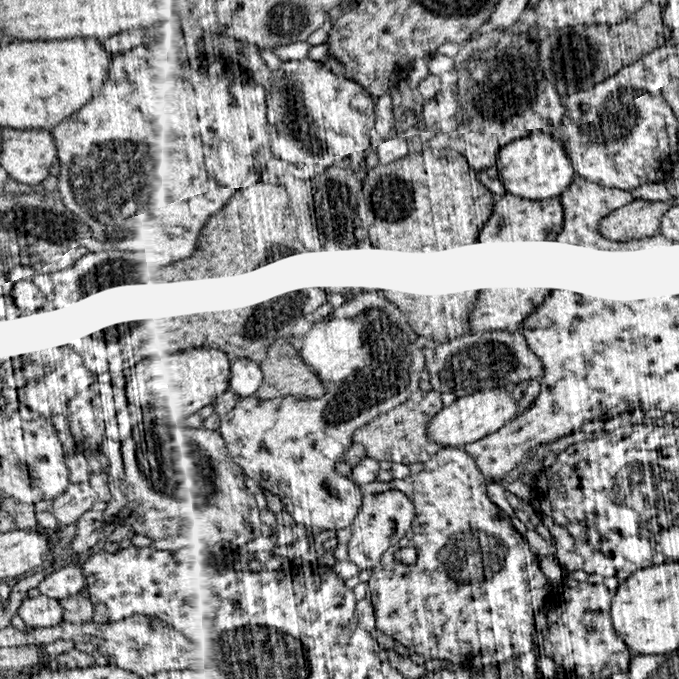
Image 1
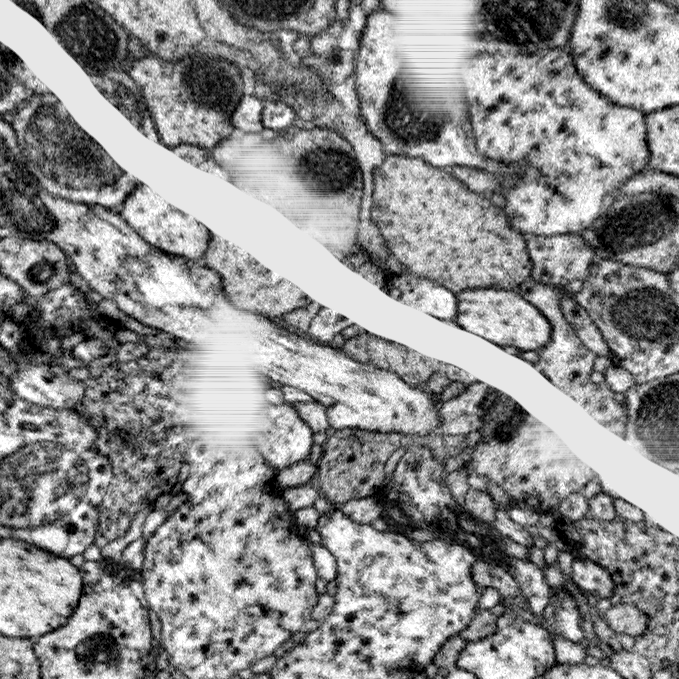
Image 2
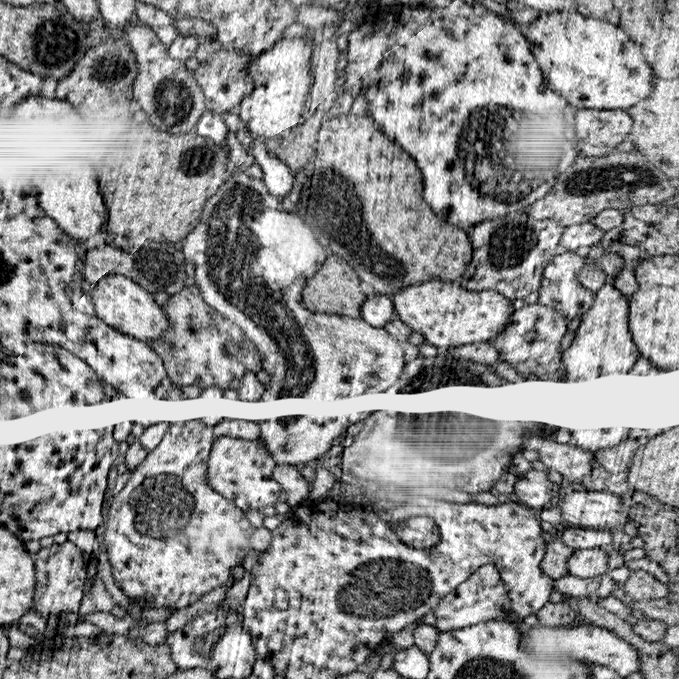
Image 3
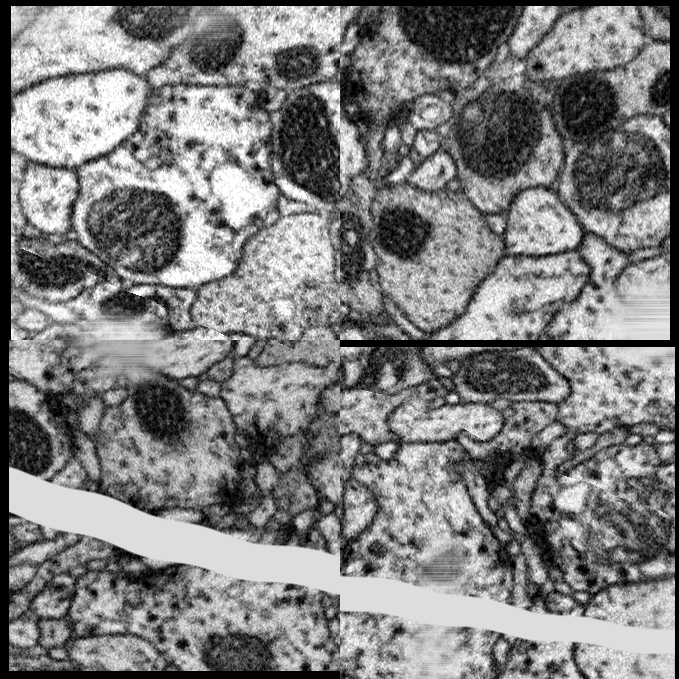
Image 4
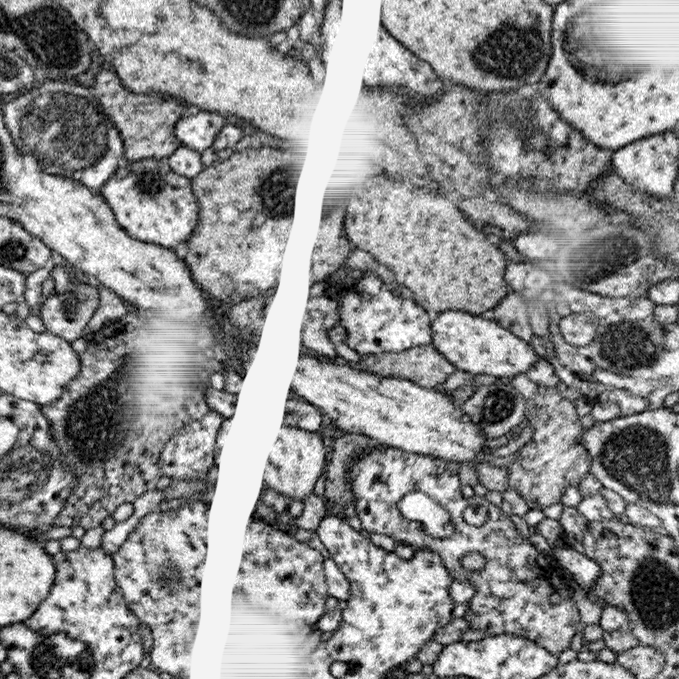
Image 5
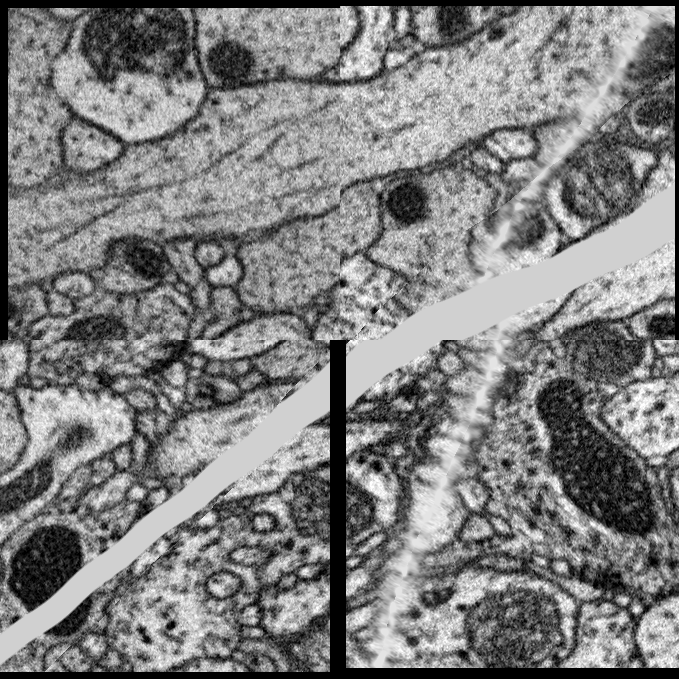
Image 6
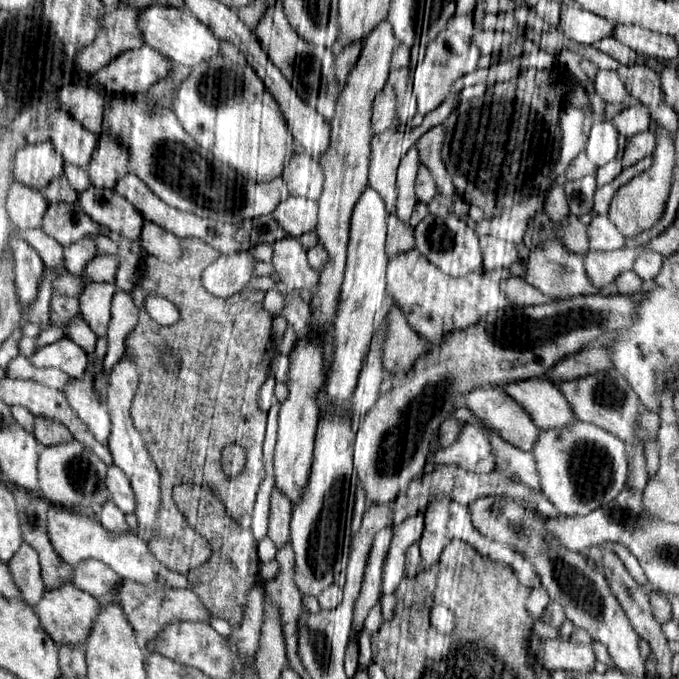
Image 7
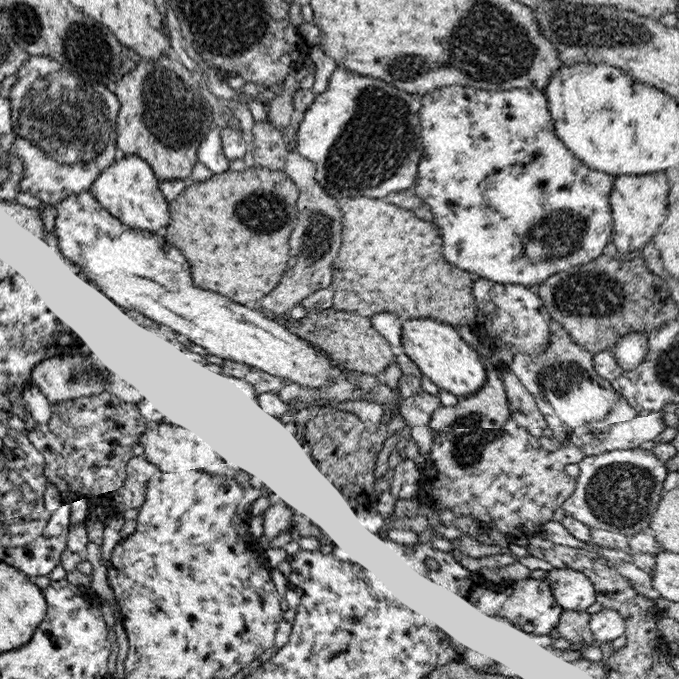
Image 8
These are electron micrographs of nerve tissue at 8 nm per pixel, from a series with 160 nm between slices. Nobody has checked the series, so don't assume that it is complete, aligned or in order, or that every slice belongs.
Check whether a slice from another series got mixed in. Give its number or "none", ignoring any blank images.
7

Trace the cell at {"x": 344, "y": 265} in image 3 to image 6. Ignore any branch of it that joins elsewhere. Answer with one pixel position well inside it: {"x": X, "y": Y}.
{"x": 297, "y": 358}

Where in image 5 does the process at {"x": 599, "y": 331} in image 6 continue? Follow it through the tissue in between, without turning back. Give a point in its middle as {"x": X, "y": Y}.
{"x": 75, "y": 297}

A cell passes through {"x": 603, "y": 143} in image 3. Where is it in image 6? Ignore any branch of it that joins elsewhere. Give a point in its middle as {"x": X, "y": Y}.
{"x": 88, "y": 148}

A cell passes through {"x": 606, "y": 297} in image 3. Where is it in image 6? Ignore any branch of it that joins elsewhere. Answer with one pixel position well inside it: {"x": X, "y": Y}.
{"x": 66, "y": 426}

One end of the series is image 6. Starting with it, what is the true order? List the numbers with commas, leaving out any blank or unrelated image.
6, 5, 2, 8, 4, 1, 3

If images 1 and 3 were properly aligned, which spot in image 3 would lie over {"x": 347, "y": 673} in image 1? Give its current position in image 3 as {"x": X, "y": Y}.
{"x": 289, "y": 609}

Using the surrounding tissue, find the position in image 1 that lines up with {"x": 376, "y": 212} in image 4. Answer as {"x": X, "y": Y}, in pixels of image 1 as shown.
{"x": 360, "y": 174}

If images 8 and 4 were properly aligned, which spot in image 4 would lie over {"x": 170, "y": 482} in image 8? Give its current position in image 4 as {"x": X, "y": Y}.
{"x": 447, "y": 469}

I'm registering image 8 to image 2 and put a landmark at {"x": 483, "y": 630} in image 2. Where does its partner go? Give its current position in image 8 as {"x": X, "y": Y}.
{"x": 429, "y": 674}

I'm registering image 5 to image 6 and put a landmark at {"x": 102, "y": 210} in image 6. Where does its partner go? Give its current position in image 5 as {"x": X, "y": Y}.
{"x": 632, "y": 215}

